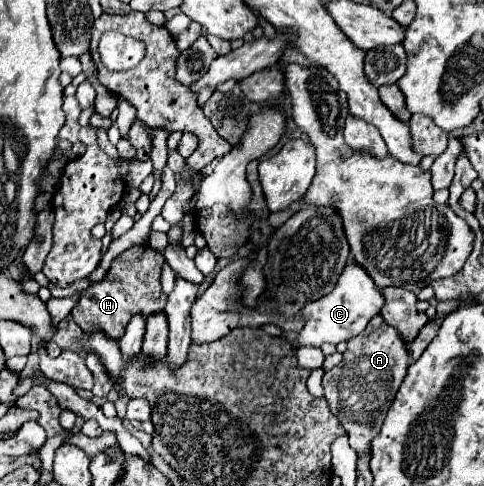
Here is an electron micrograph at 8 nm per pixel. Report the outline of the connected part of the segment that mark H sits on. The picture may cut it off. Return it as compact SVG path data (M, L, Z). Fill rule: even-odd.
M133 246L127 252L119 254L113 260L103 282L89 286L81 294L79 304L71 312L75 324L83 332L101 330L101 332L105 332L105 336L119 340L125 334L125 328L133 316L137 316L137 314L151 316L151 314L163 312L165 300L167 300L167 294L163 292L161 282L159 282L163 264L165 264L165 258L157 250L145 248L145 246Z

